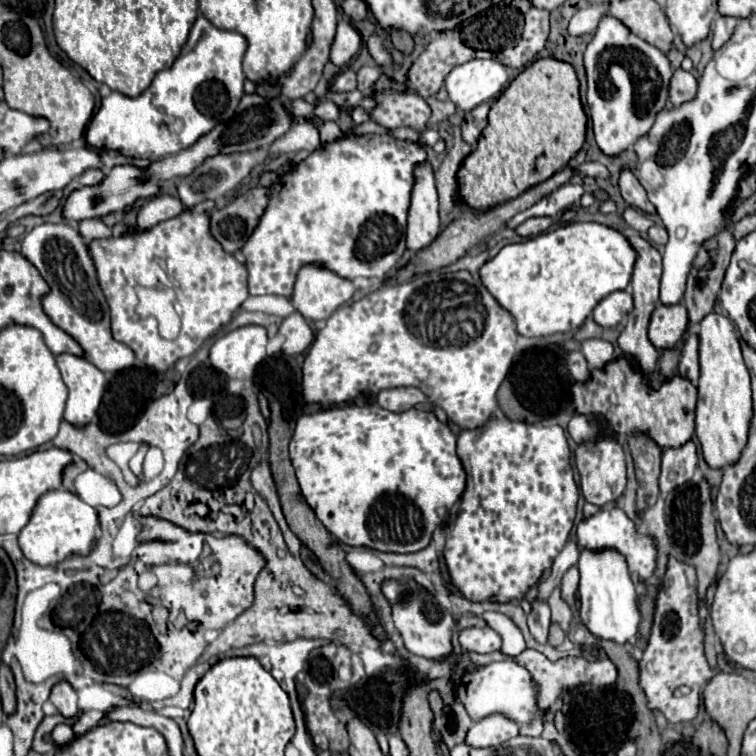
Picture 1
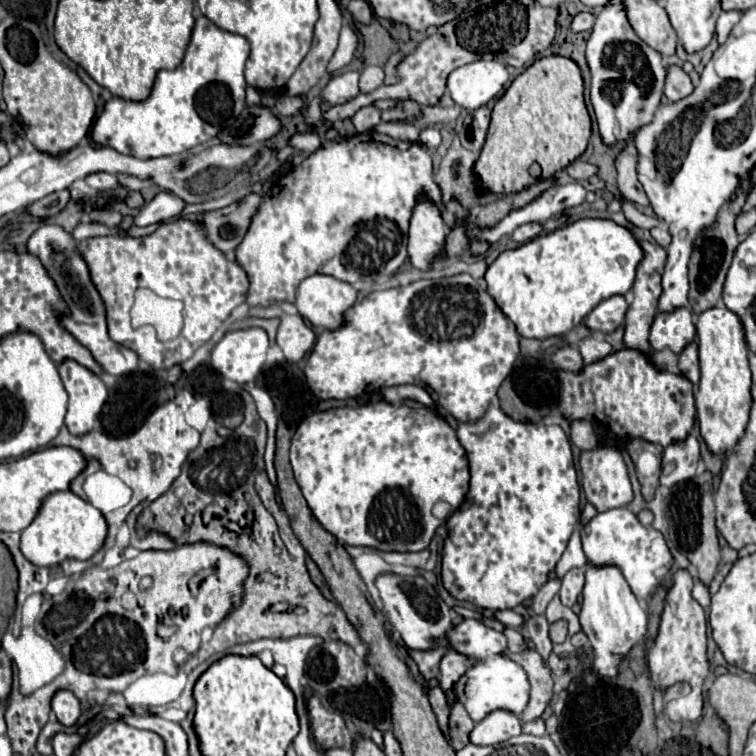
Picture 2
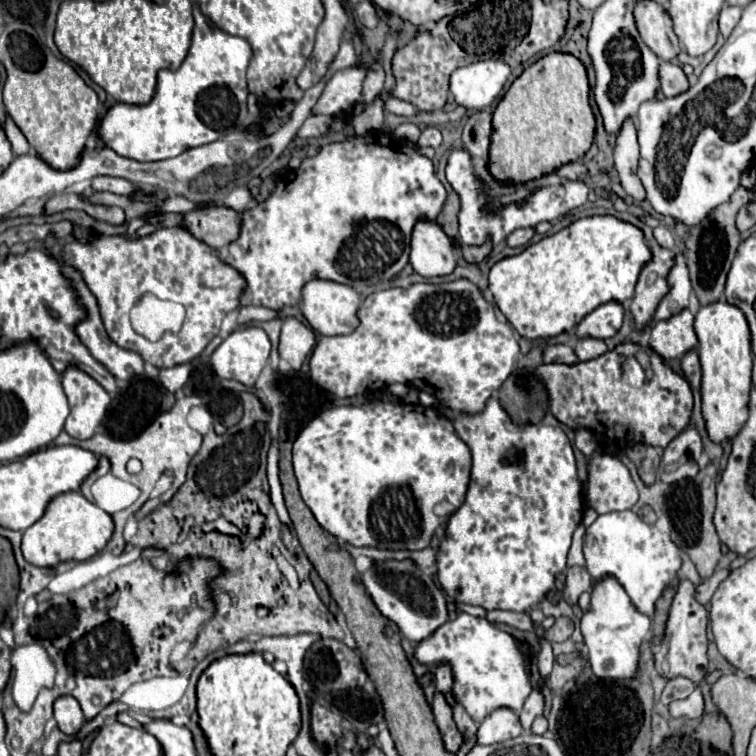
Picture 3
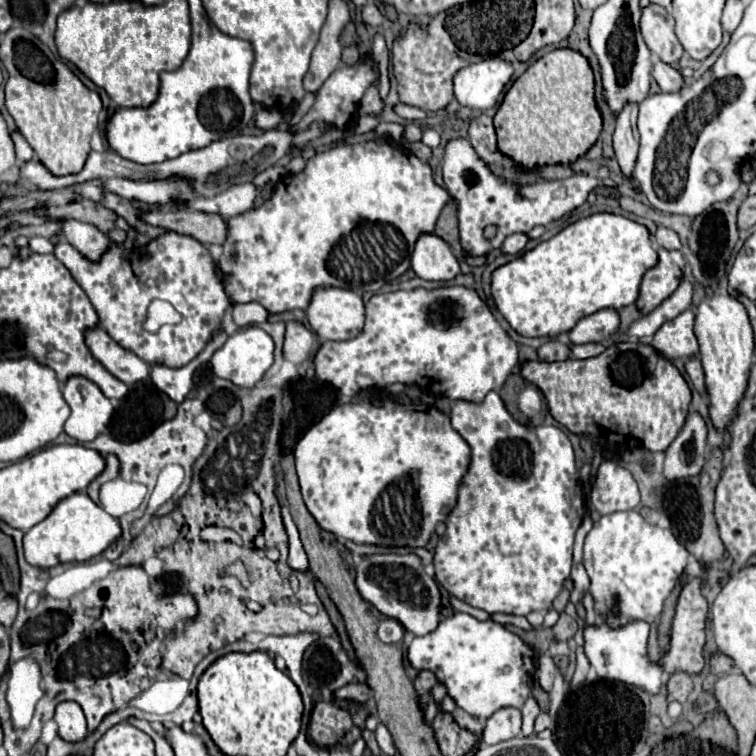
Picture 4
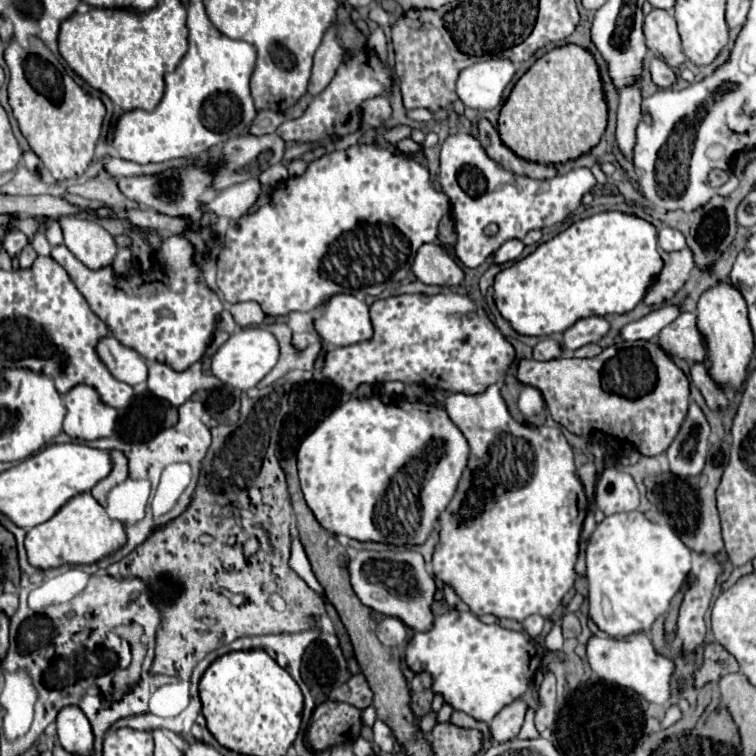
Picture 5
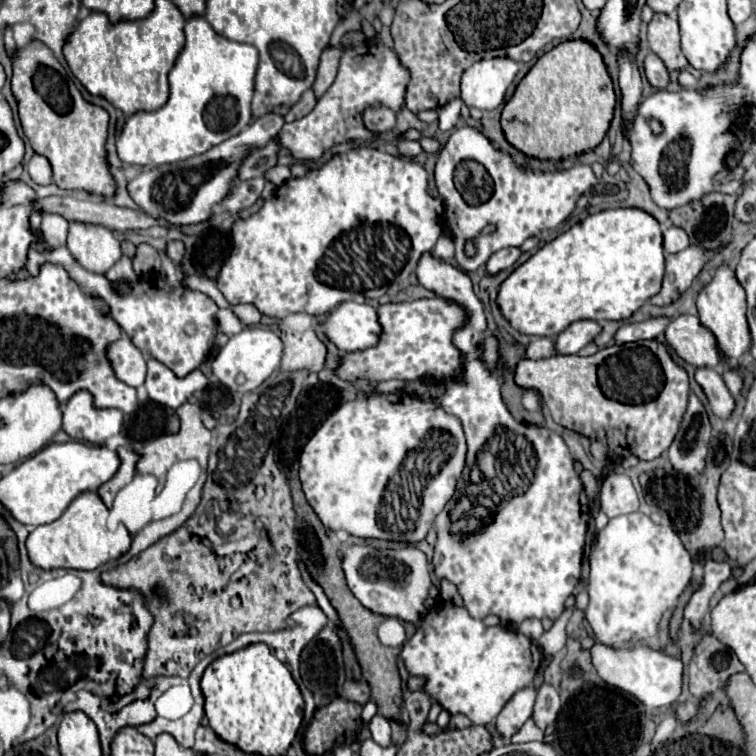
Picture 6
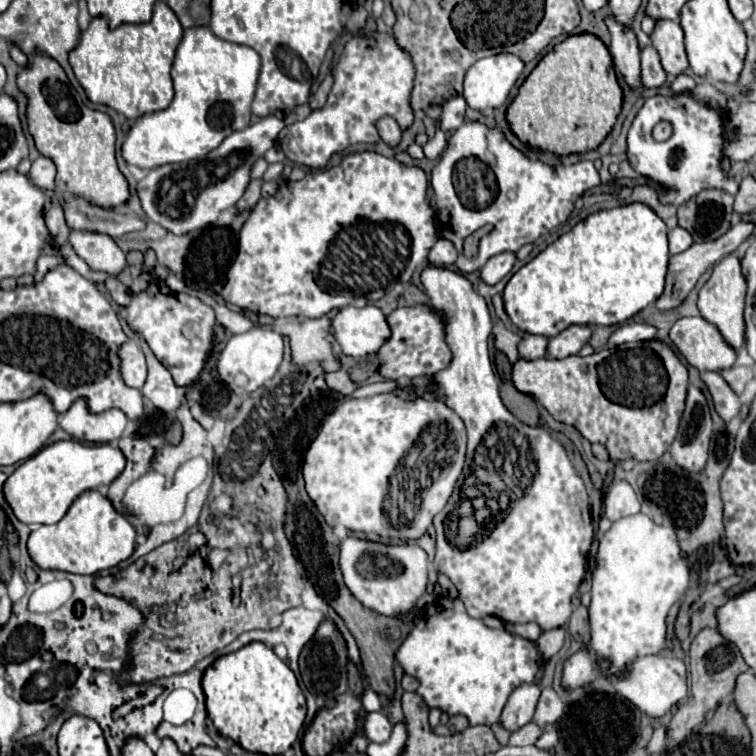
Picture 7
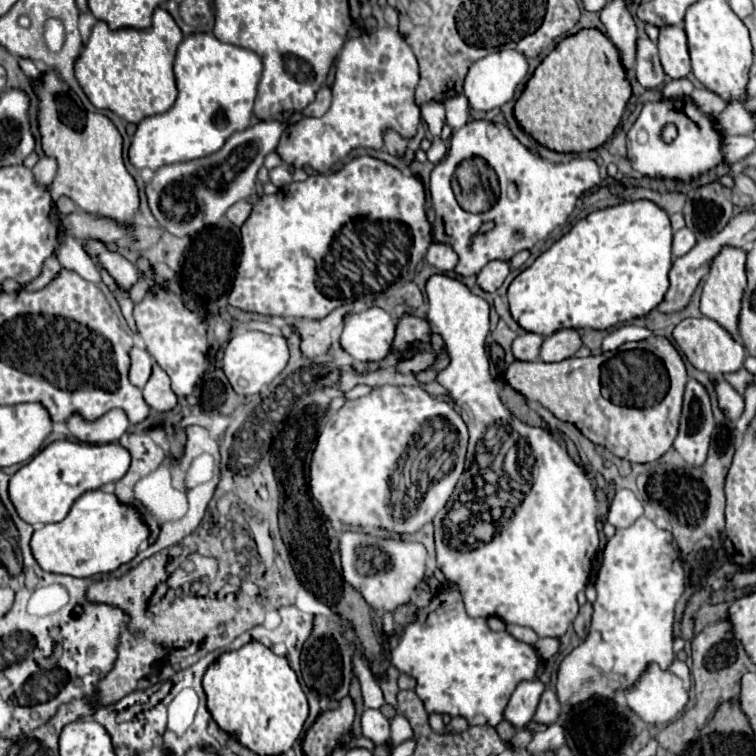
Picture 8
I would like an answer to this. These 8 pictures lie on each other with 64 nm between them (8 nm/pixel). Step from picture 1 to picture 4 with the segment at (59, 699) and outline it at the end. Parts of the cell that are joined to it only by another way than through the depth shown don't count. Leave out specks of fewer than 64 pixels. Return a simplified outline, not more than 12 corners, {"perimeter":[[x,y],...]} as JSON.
{"perimeter":[[72,700],[56,706],[60,736],[66,742],[88,734],[84,712]]}

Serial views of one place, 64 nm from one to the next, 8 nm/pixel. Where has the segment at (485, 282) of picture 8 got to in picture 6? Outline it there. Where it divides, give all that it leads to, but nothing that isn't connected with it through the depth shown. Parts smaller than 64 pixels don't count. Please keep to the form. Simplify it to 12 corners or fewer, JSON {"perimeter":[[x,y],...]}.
{"perimeter":[[502,248],[486,264],[488,274],[510,268],[520,258],[520,248]]}

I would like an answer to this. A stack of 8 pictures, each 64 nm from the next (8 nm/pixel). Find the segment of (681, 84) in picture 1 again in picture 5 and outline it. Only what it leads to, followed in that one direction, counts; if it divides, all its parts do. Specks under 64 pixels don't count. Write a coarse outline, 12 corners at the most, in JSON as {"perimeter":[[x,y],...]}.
{"perimeter":[[658,58],[650,60],[650,74],[658,88],[676,84],[674,70]]}

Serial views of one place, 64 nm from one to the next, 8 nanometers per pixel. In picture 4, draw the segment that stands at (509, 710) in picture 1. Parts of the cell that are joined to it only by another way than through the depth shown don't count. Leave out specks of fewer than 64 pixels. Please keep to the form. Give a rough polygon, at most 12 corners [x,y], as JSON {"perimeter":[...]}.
{"perimeter":[[464,612],[414,638],[432,670],[482,722],[530,696],[536,652]]}

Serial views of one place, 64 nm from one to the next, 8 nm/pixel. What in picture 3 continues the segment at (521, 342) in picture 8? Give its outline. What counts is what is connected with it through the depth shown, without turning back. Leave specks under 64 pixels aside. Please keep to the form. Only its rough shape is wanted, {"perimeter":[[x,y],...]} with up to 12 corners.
{"perimeter":[[568,344],[544,348],[544,362],[576,364],[578,356]]}

